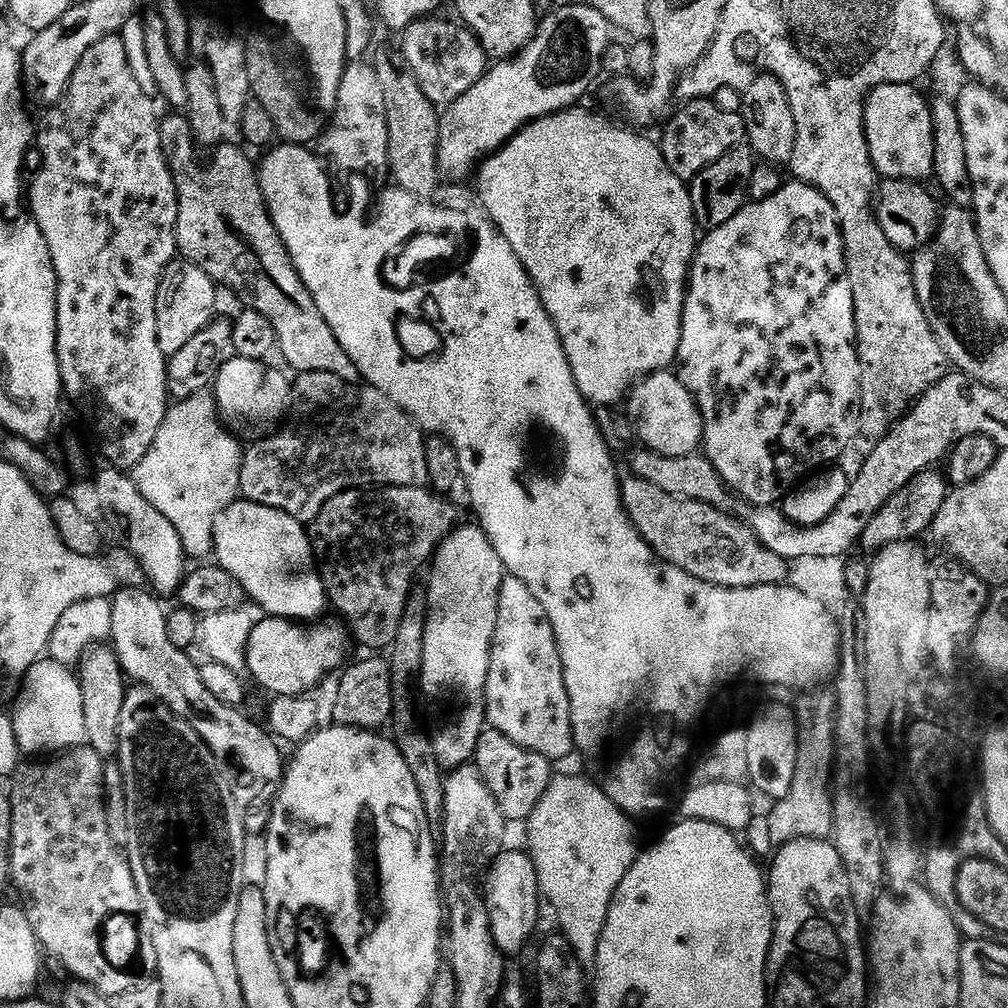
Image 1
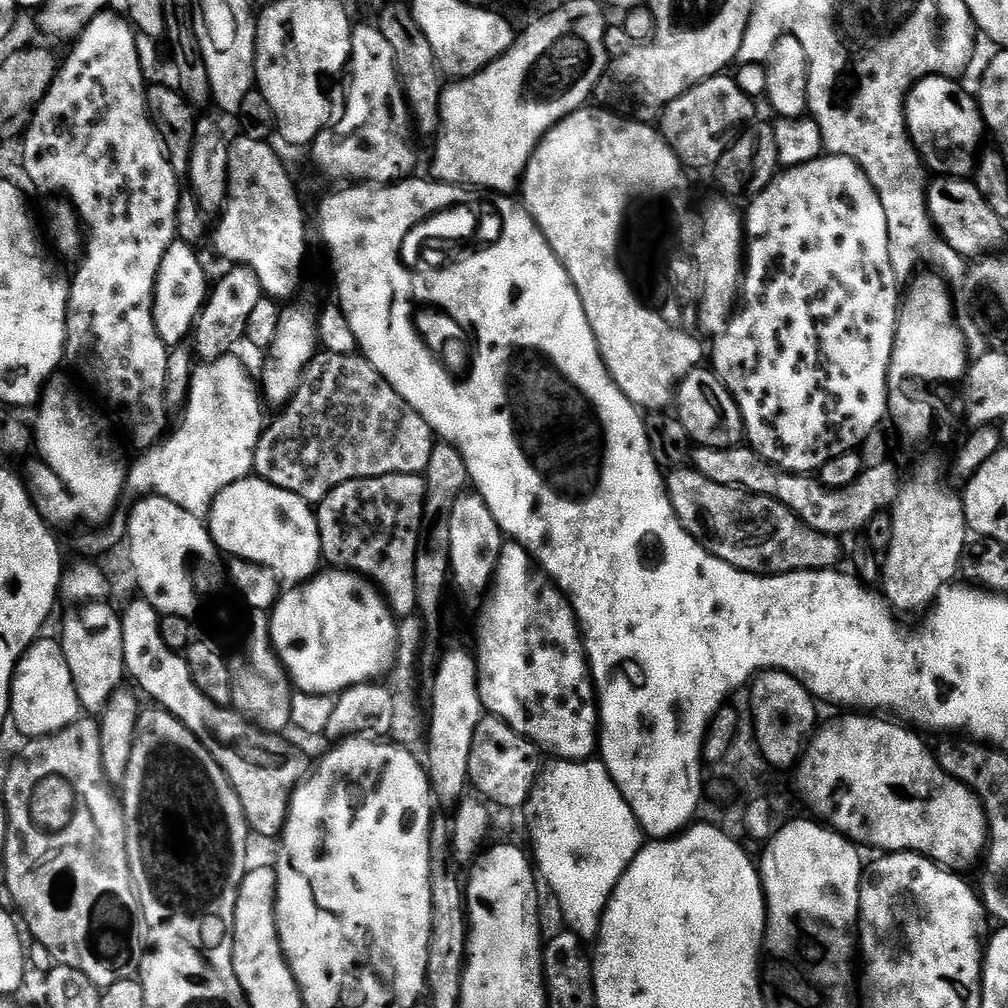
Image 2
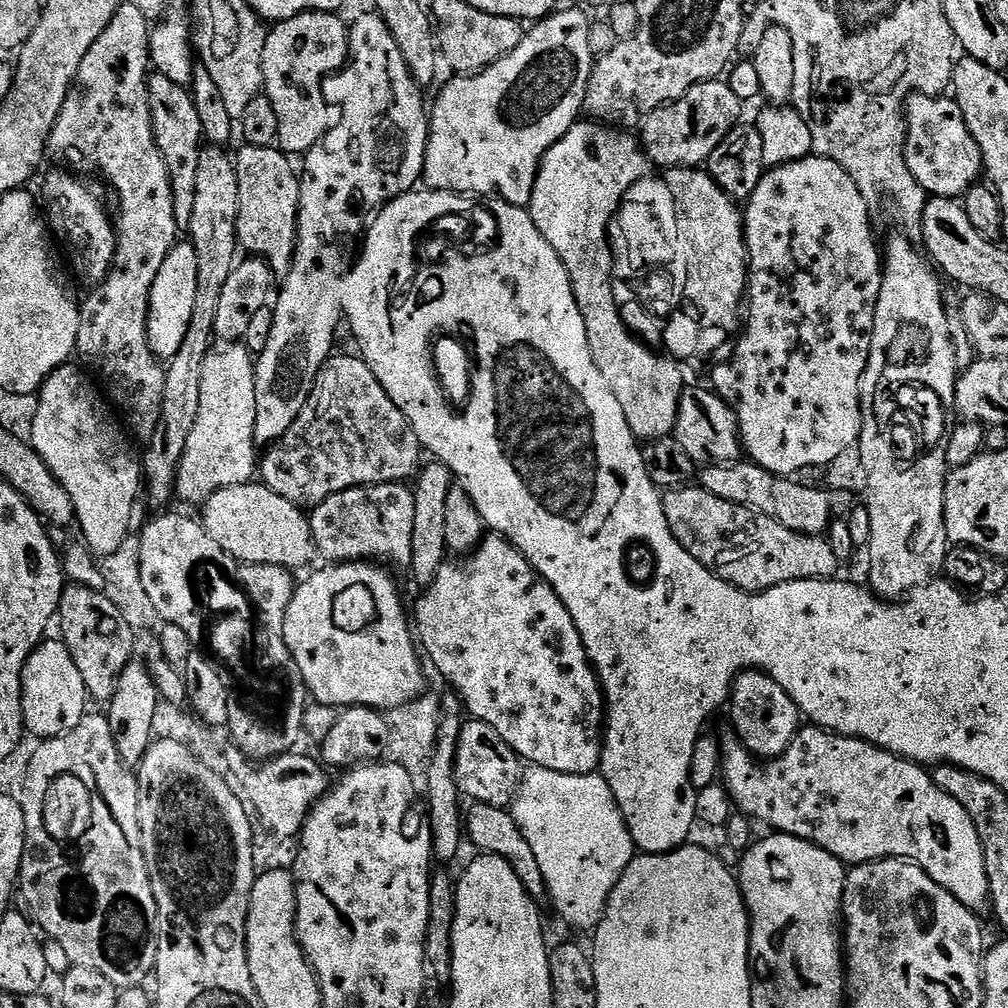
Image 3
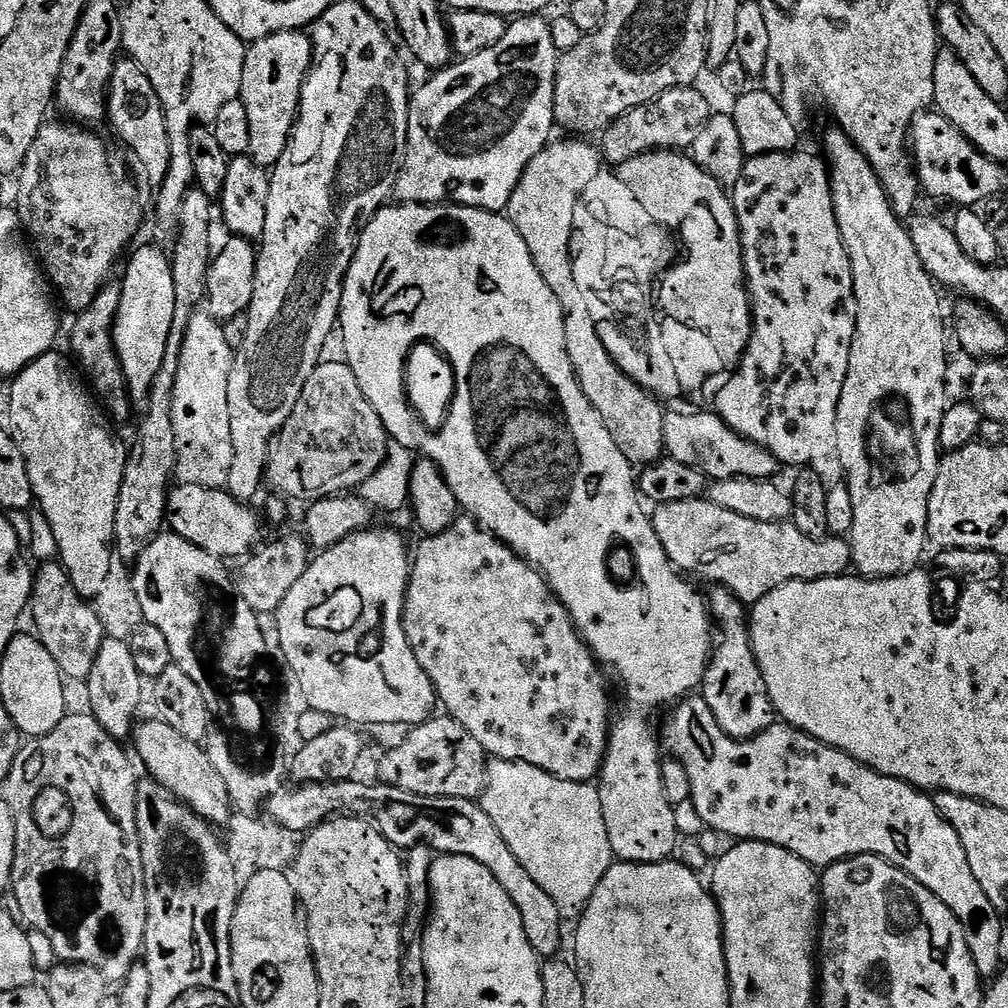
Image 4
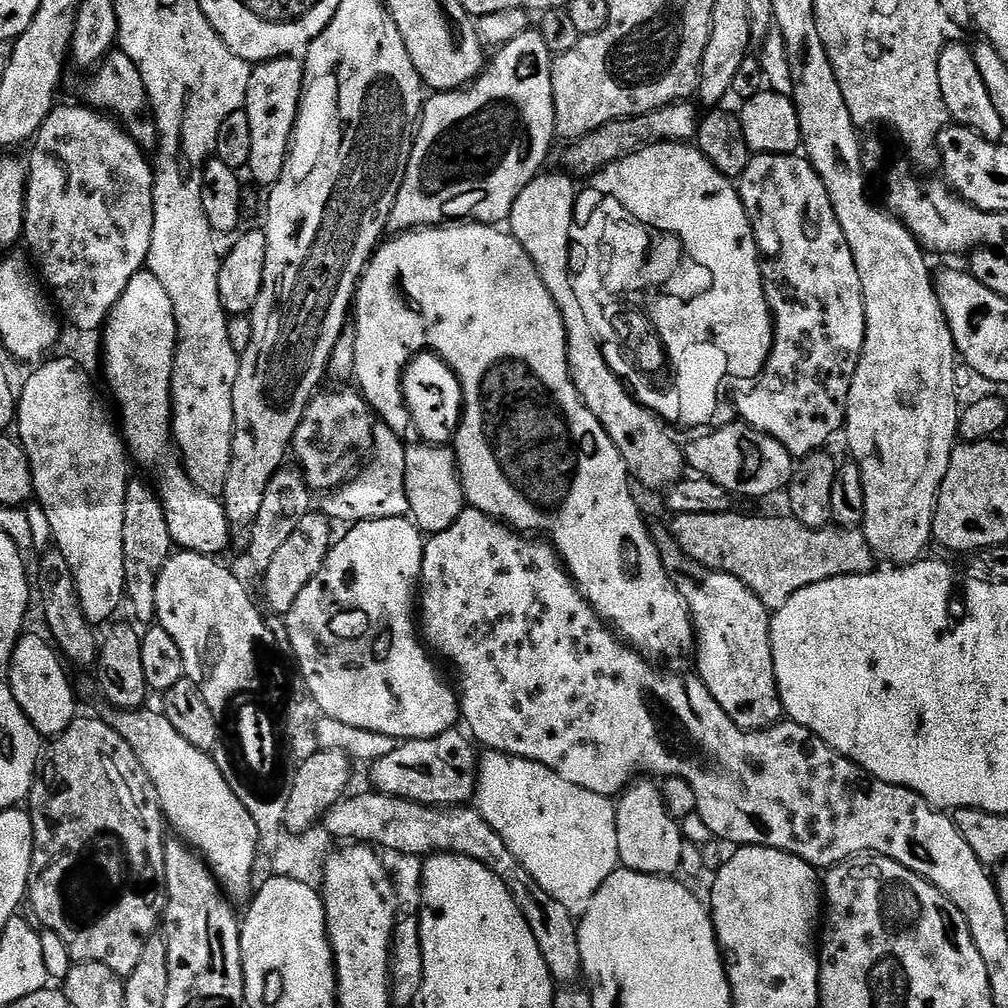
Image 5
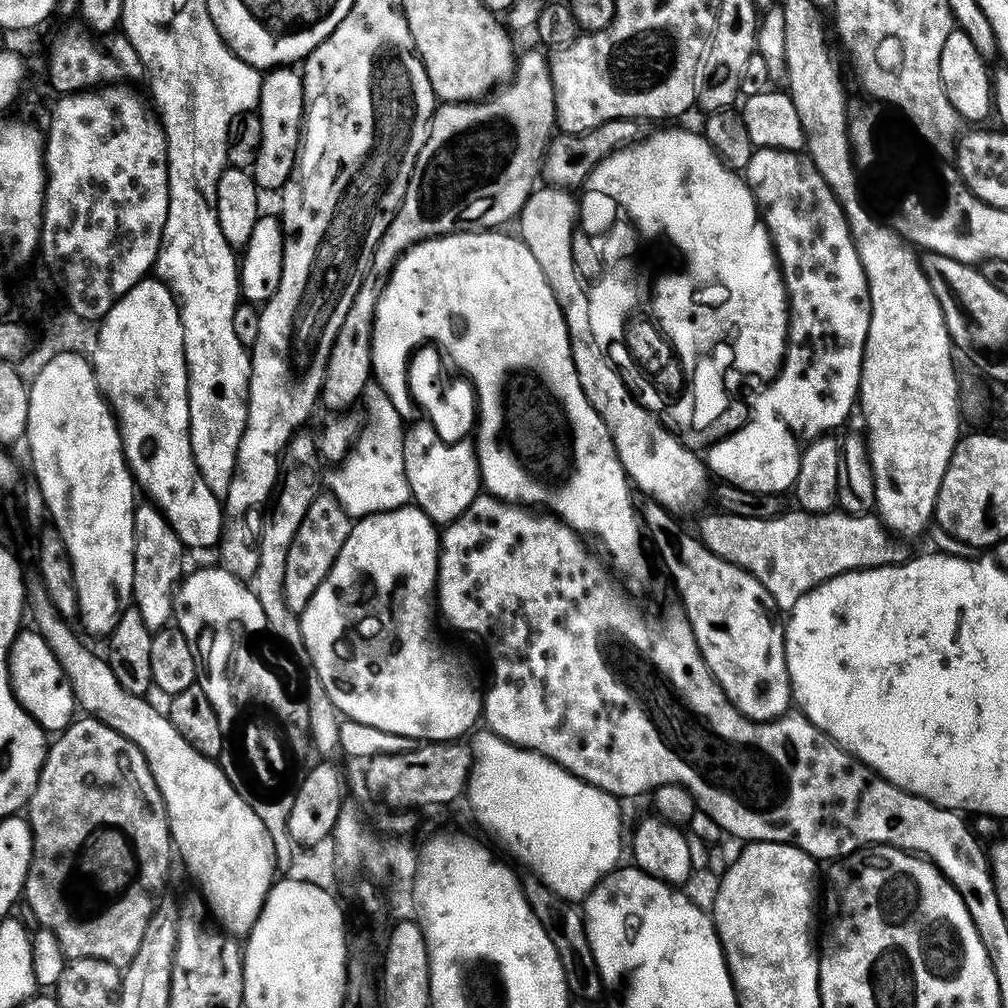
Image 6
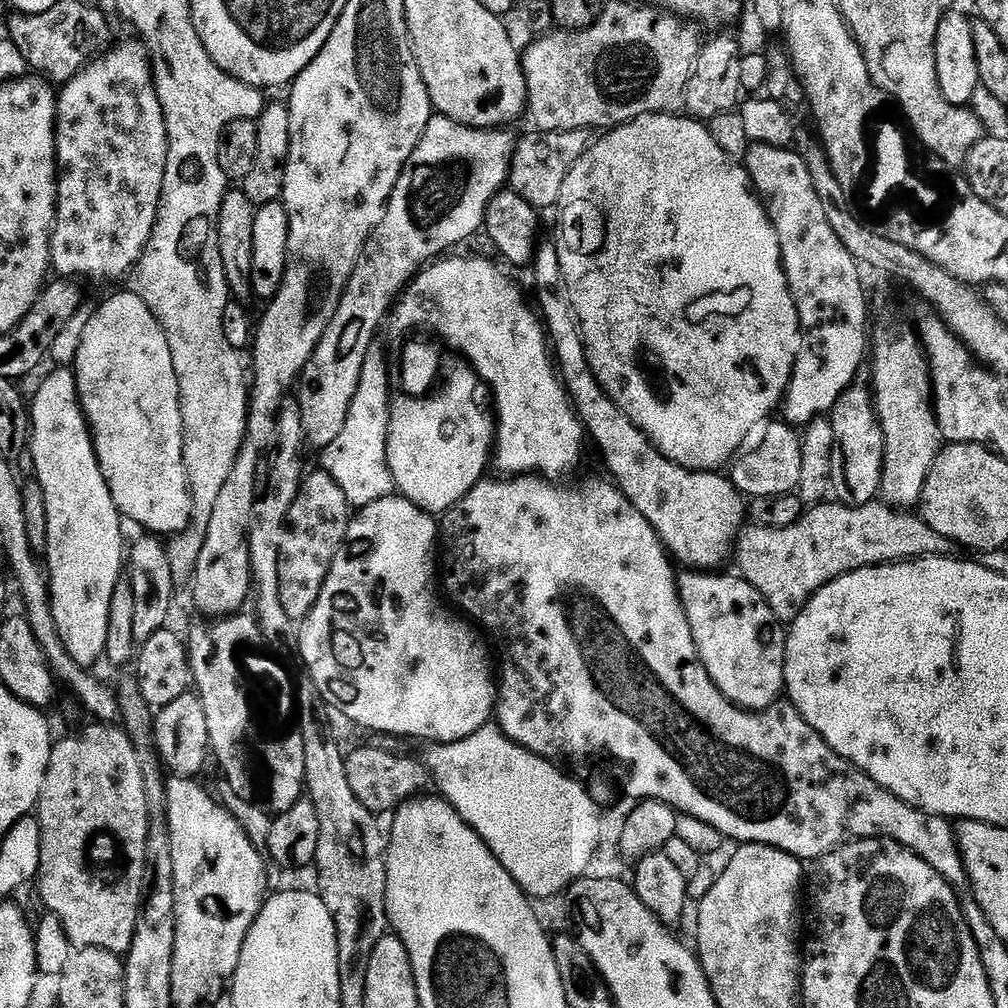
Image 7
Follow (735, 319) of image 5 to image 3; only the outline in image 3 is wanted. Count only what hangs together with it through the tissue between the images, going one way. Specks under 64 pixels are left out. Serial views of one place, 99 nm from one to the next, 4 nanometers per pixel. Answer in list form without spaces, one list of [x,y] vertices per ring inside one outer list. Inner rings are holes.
[[[696,168],[667,169],[660,180],[664,188],[657,203],[662,210],[672,208],[672,224],[676,224],[676,252],[672,252],[676,284],[684,288],[684,296],[688,296],[688,300],[704,304],[704,316],[708,316],[708,312],[712,312],[712,316],[725,316],[734,314],[739,304],[740,307],[742,304],[740,294],[743,295],[747,287],[747,247],[742,235],[742,216],[737,205],[708,172],[706,174],[702,171]]]

